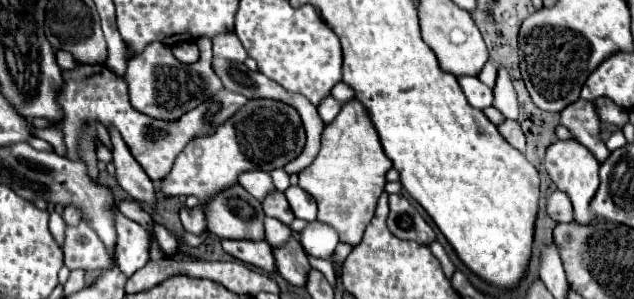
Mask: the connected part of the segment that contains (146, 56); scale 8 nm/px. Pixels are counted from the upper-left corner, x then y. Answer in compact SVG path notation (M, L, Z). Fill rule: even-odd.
M202 37L196 41L200 47L200 59L196 63L184 65L180 63L168 45L152 43L148 45L140 55L132 57L126 69L126 83L130 91L130 103L134 109L138 109L144 115L156 117L156 119L178 119L178 115L184 115L186 111L198 107L214 91L224 89L222 81L218 81L218 75L212 69L212 43L208 37Z

